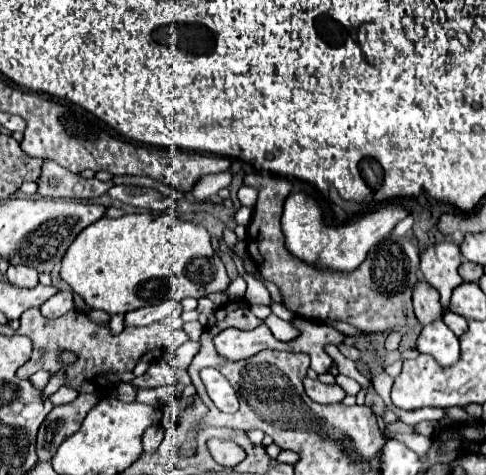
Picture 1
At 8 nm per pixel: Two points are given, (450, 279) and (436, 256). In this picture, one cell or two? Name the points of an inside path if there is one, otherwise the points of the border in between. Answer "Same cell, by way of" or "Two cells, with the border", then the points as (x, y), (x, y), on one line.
Same cell, by way of (442, 268)

